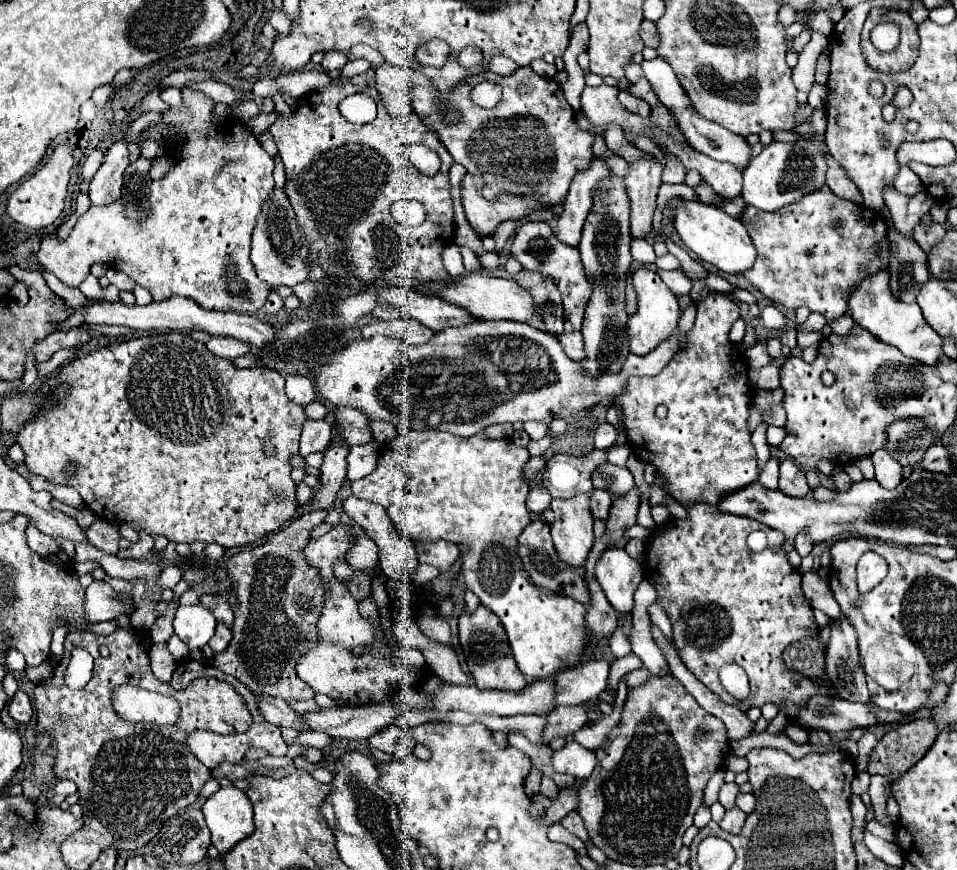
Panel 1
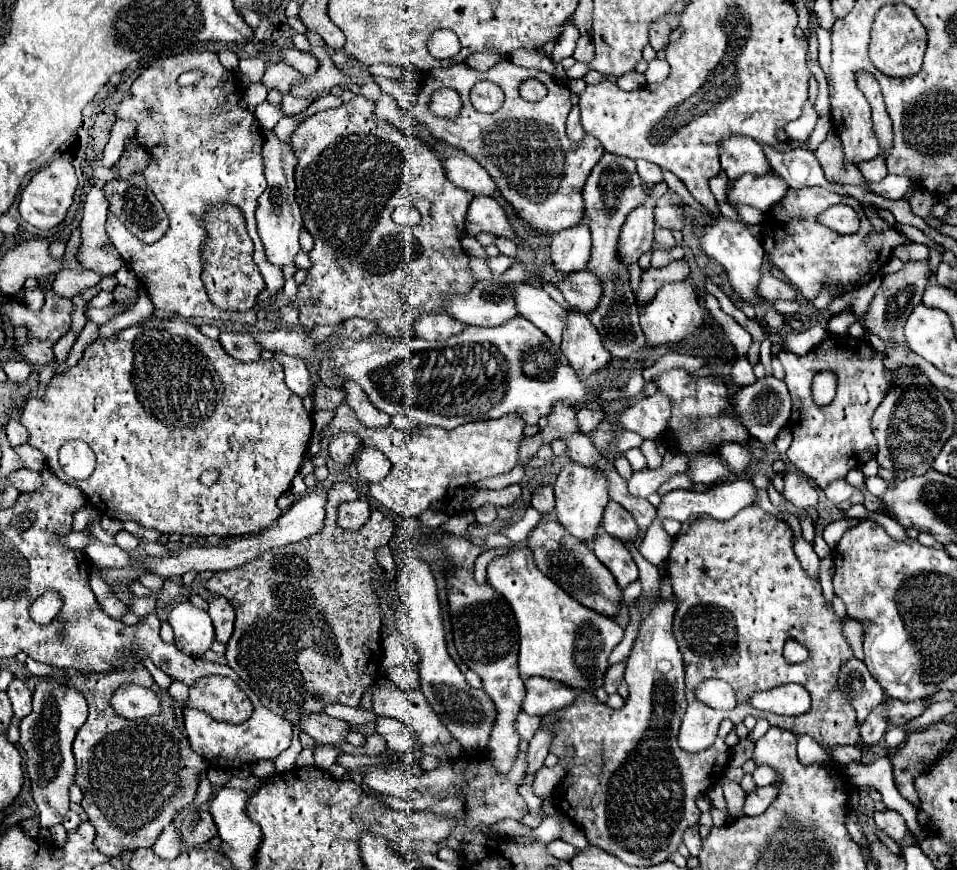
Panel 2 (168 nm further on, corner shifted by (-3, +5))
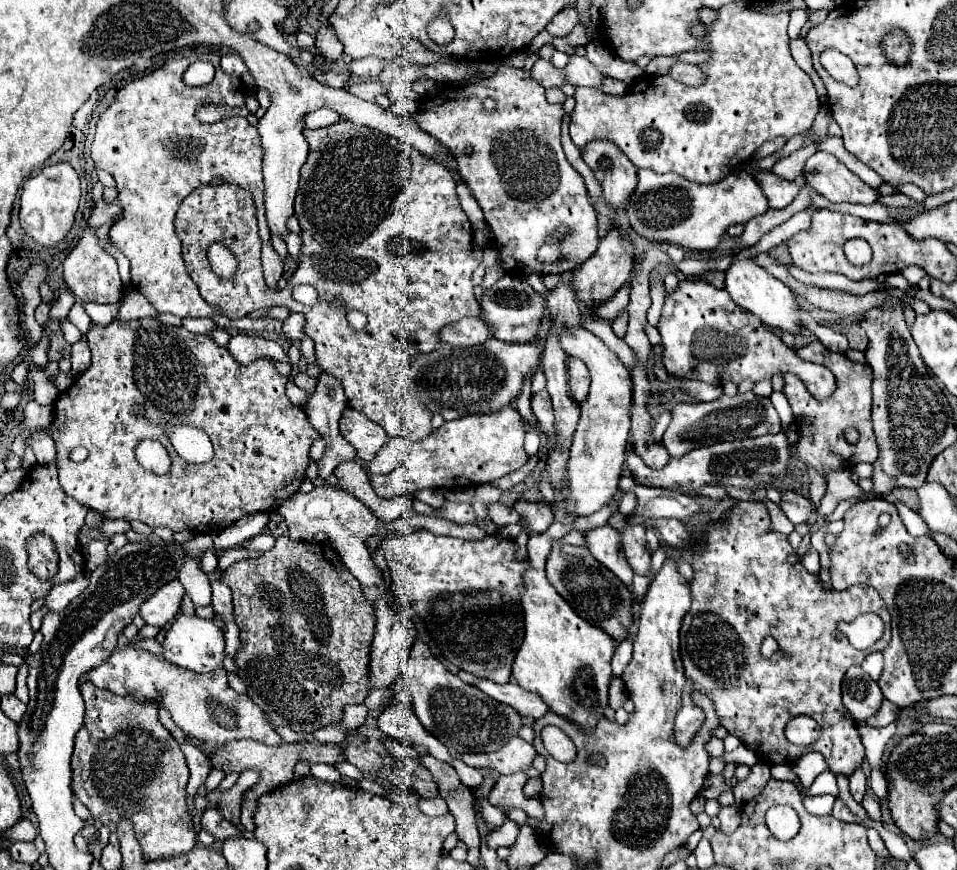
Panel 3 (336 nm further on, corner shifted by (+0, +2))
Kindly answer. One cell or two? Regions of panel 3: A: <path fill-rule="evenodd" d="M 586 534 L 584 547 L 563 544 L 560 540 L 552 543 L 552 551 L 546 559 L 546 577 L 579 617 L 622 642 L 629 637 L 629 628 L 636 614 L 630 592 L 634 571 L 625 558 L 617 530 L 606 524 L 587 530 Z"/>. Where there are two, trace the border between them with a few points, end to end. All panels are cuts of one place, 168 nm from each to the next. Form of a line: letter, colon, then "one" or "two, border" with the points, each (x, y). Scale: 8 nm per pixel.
A: two, border (586, 545), (590, 554), (606, 566), (630, 589)

